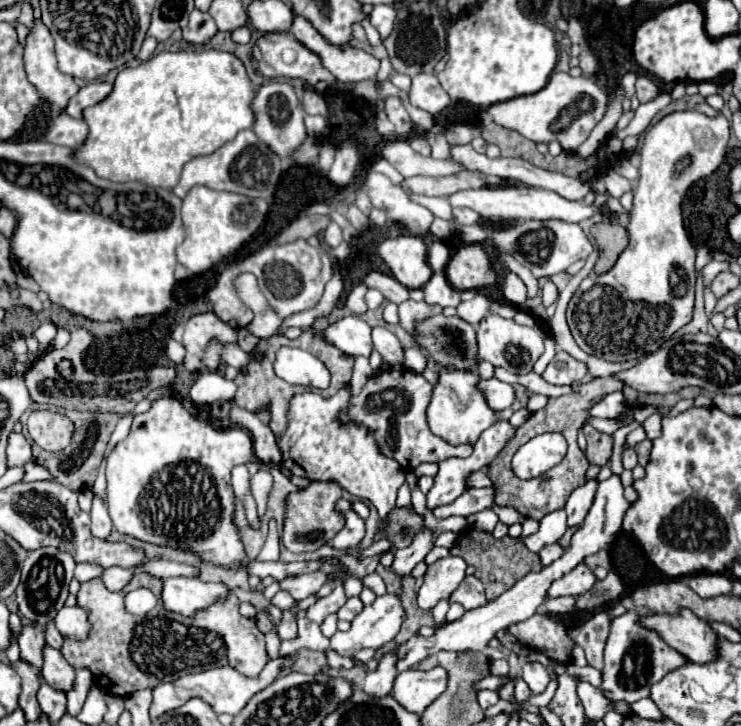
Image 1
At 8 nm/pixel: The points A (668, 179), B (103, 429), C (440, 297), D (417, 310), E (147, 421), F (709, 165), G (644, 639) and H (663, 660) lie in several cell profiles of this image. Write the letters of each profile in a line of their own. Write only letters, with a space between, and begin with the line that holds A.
A F
B
C
D
E
G H

